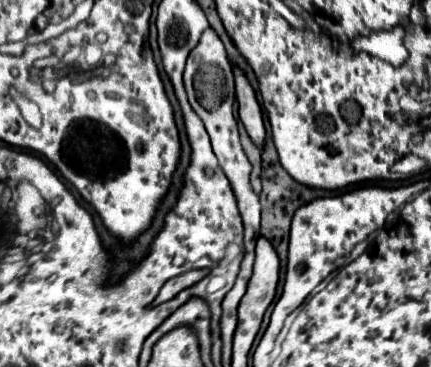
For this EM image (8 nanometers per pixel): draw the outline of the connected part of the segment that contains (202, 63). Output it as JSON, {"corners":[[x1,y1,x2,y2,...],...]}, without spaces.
{"corners":[[208,28,202,34,202,40,198,46,190,52,190,60,186,62,184,70,184,88,188,92,188,102,192,110,200,116,204,122,208,136,212,140,212,150,218,158,220,168,226,172,236,196,238,196,238,208,244,220,244,252,254,252,256,240,260,236,260,200,252,192,250,186,250,162,246,154,242,152,240,138,238,138,238,124,234,118,234,76,232,76,232,66,226,58,224,44,220,42,218,34]]}

